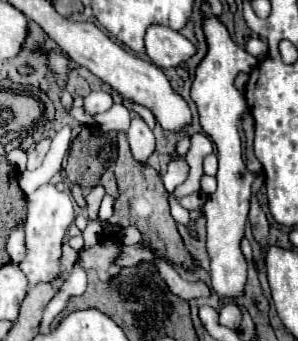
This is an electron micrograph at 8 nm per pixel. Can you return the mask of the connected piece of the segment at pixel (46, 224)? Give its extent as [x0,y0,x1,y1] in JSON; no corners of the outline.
[20,185,74,287]

